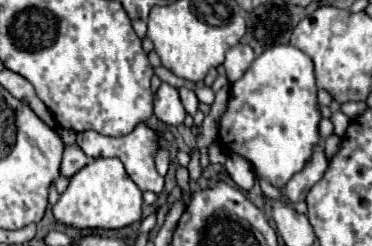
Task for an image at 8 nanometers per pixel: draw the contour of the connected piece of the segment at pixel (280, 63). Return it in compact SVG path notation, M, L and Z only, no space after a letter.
M291 44L273 46L265 50L261 56L253 60L253 64L247 68L247 72L231 84L231 96L225 114L219 122L219 146L225 154L239 154L247 162L251 162L255 176L265 178L275 188L285 188L285 184L301 172L311 156L315 146L319 144L319 100L317 100L317 80L315 80L315 68L313 60L301 52L299 48L293 48Z

